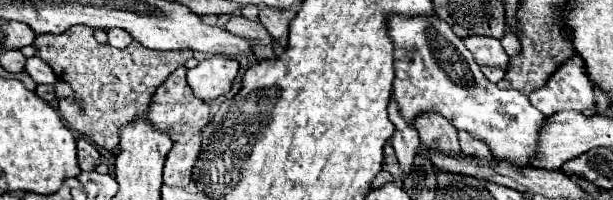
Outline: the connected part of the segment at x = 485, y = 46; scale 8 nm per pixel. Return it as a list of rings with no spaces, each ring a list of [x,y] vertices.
[[[475,35],[471,39],[463,39],[465,47],[473,53],[475,61],[479,65],[489,65],[489,67],[499,67],[503,71],[509,69],[509,57],[505,55],[501,41],[495,41],[493,37],[481,37]]]

